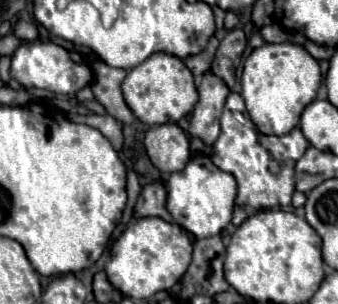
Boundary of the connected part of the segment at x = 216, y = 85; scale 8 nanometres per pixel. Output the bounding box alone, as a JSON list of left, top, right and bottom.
[189,73,229,147]

